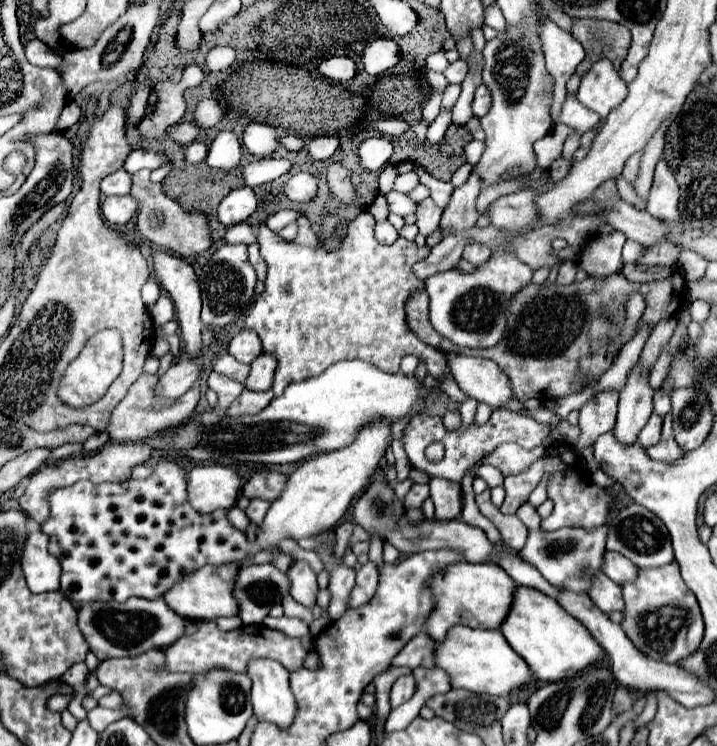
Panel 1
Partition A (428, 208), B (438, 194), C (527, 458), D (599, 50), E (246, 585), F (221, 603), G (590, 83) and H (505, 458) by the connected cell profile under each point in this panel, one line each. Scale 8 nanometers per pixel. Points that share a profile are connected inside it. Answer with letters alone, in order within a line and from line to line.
A
B
C H
D
E
F
G

